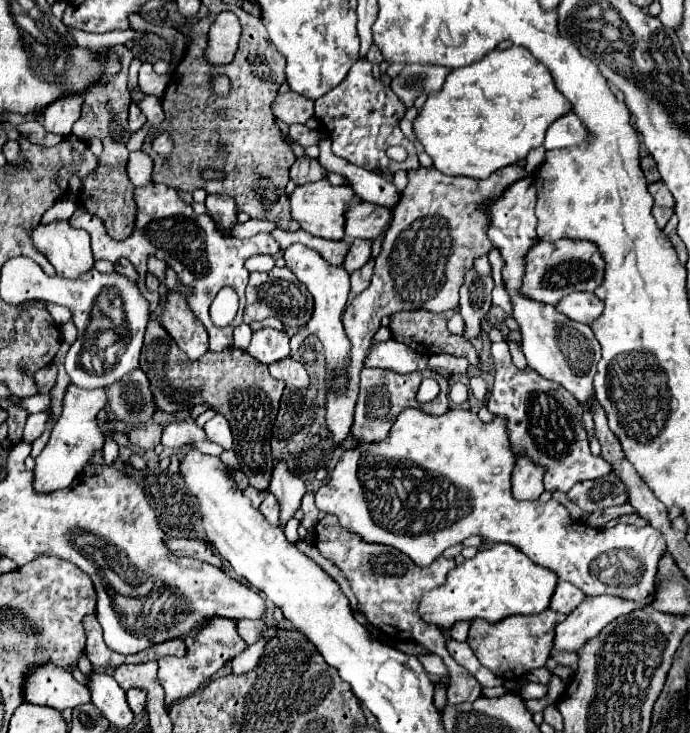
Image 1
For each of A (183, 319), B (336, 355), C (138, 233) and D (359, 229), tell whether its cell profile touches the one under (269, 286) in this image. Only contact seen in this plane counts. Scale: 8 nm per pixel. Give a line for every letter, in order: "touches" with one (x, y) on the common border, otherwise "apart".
A: apart
B: touches (308, 291)
C: touches (246, 284)
D: apart

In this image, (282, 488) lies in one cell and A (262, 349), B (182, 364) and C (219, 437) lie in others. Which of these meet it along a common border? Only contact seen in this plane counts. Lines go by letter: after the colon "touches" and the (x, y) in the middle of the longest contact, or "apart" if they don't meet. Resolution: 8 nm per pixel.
A: apart
B: touches (271, 476)
C: apart

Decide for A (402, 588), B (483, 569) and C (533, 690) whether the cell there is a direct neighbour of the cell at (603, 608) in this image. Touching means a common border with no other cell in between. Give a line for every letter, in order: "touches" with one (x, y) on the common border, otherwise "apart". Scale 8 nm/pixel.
A: apart
B: apart
C: apart

